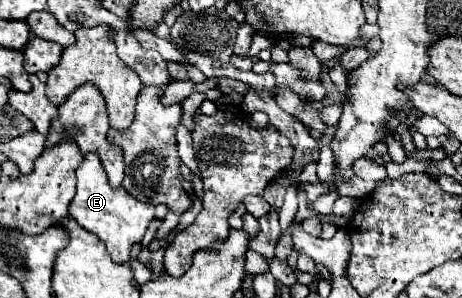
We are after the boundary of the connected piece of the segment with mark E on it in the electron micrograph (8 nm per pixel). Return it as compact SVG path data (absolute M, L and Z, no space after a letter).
M90 152L84 156L82 166L76 170L76 196L70 202L70 218L82 228L96 234L108 248L114 262L130 262L130 248L144 238L144 232L154 218L154 204L140 202L126 188L112 188L98 154Z

